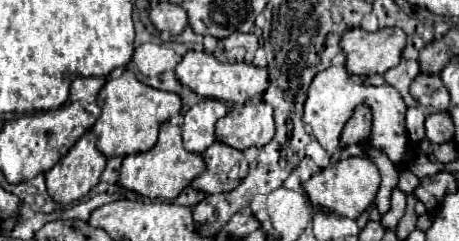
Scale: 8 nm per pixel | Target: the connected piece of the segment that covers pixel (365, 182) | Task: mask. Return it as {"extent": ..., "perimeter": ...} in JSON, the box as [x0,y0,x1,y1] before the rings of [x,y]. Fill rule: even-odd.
{"extent":[304,158,380,218],"perimeter":[[[344,158],[336,164],[332,162],[328,168],[310,176],[304,182],[304,190],[308,200],[316,212],[334,212],[346,218],[358,218],[372,202],[380,186],[380,172],[372,160],[366,158]]]}

